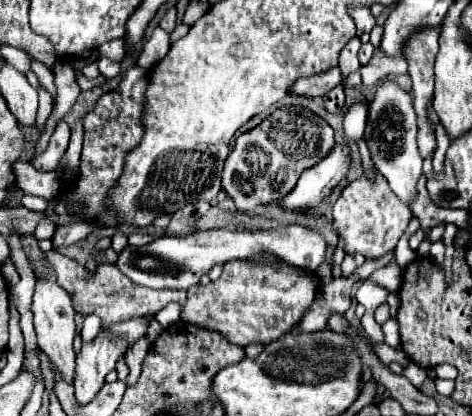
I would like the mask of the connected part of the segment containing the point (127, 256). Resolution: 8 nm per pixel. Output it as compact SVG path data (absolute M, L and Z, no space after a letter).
M300 225L292 227L276 227L266 231L226 231L226 229L212 229L206 233L194 233L188 237L158 237L144 247L126 245L118 253L118 269L130 277L134 283L152 287L152 289L184 289L188 291L192 285L200 281L204 273L210 271L216 263L226 263L230 259L246 259L258 251L272 251L278 257L286 259L292 265L318 269L324 261L326 253L326 239Z

